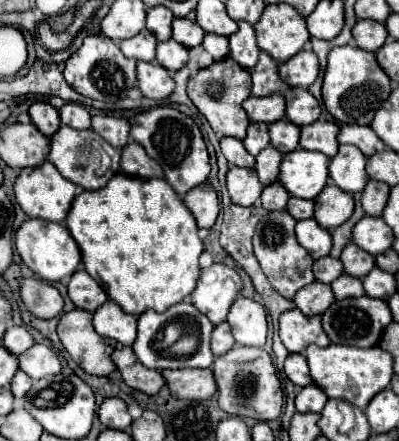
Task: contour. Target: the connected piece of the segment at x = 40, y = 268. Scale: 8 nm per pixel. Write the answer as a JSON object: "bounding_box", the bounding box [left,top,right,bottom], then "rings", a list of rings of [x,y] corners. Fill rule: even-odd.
{"bounding_box":[16,219,80,281],"rings":[[[28,219],[16,231],[16,249],[22,257],[22,263],[32,269],[44,281],[58,281],[62,277],[70,277],[80,265],[80,249],[72,239],[70,231],[60,223],[50,223],[42,219]]]}

